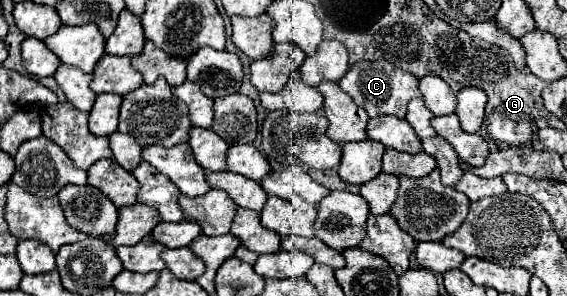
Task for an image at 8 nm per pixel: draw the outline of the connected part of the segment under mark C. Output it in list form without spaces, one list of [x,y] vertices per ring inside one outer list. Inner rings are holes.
[[[375,60],[375,62],[357,62],[349,68],[349,72],[339,80],[339,86],[361,106],[367,110],[371,118],[391,114],[397,118],[405,118],[407,114],[407,104],[413,98],[421,98],[419,90],[419,80],[413,74],[407,74],[389,62]]]

